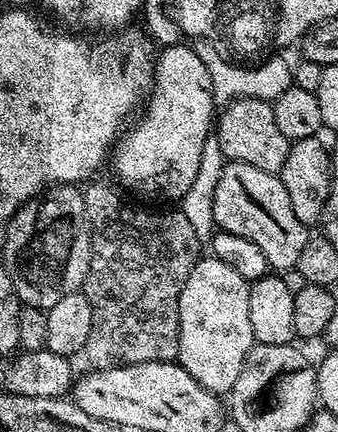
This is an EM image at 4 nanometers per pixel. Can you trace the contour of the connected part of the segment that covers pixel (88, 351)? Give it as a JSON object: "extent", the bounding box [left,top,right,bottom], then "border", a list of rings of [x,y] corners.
{"extent":[82,180,201,370],"border":[[[91,180],[82,187],[85,216],[91,229],[90,268],[82,291],[93,308],[93,329],[86,340],[84,359],[92,369],[108,370],[137,363],[168,362],[179,356],[179,301],[189,272],[201,257],[201,240],[182,209],[150,210],[130,202],[118,185]]]}

